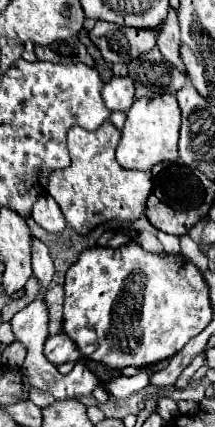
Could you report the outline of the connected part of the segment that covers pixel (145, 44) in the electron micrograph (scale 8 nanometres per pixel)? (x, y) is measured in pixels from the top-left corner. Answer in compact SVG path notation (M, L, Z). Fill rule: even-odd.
M96 22L90 32L90 40L102 52L102 58L110 64L130 62L140 54L156 46L156 34L136 28L118 28L118 24Z

